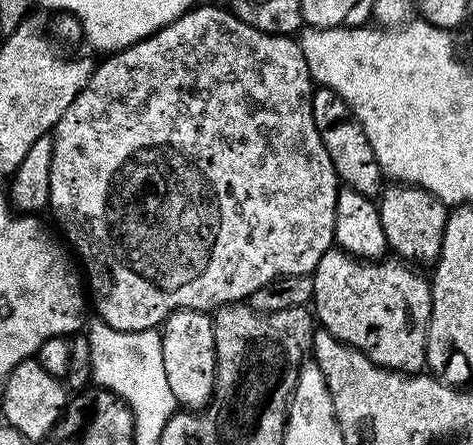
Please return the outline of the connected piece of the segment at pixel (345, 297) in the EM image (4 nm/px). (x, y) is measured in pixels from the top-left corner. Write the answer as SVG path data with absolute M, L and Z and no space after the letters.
M326 251L311 272L313 281L313 315L322 330L333 333L337 341L365 353L369 361L390 371L414 375L427 367L427 326L431 316L431 285L428 276L418 275L414 266L395 257L382 261L364 261L346 251Z

